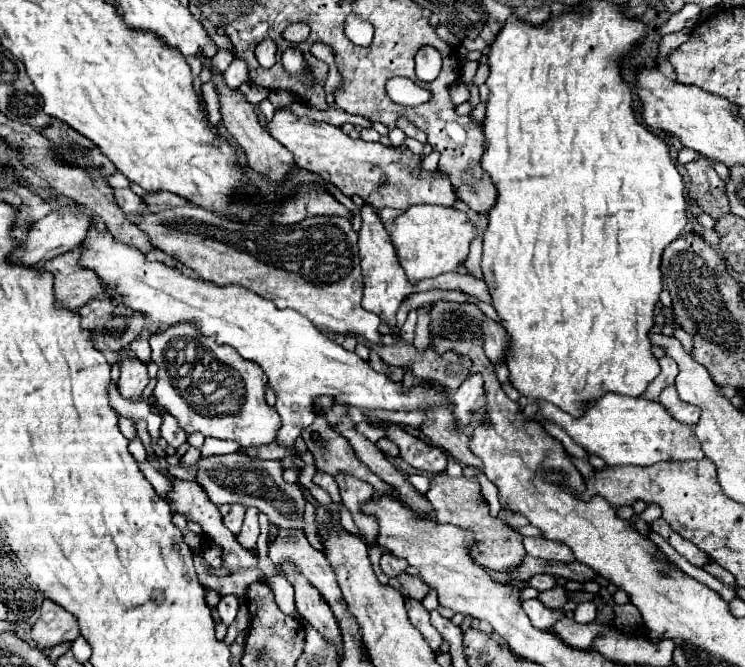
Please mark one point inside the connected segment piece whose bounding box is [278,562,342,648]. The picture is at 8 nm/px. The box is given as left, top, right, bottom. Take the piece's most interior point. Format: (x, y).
(310, 604)

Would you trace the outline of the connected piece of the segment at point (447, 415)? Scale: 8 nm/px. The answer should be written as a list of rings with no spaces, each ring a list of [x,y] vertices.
[[[432,410],[432,414],[426,414],[426,420],[420,426],[420,432],[432,440],[434,446],[440,446],[446,450],[454,460],[458,460],[464,466],[480,468],[480,458],[472,454],[468,448],[468,434],[456,432],[456,424],[450,410]]]

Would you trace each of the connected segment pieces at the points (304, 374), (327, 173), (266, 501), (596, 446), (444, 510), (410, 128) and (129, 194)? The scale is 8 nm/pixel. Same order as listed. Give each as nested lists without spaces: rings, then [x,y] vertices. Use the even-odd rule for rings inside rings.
[[[90,226],[80,246],[82,254],[78,264],[96,272],[114,304],[124,304],[126,308],[144,314],[162,330],[190,322],[204,336],[212,336],[218,344],[232,346],[242,358],[258,362],[276,394],[274,408],[282,418],[276,442],[282,446],[292,446],[300,432],[312,424],[316,418],[312,400],[316,396],[340,398],[340,402],[348,406],[366,410],[382,408],[422,412],[440,406],[442,398],[448,398],[444,388],[412,386],[410,390],[404,390],[400,382],[392,382],[384,374],[374,372],[368,362],[316,330],[302,314],[294,310],[280,310],[270,300],[264,300],[242,286],[218,286],[208,280],[186,276],[182,270],[164,262],[148,260],[140,250],[116,240],[108,230],[100,232],[96,226]]]
[[[280,108],[274,118],[266,122],[270,136],[284,144],[300,168],[314,172],[322,182],[336,186],[342,194],[358,194],[366,204],[376,210],[382,208],[408,208],[412,204],[440,204],[452,206],[458,198],[452,190],[448,176],[436,172],[424,172],[418,168],[422,156],[412,154],[408,148],[388,148],[380,142],[352,140],[340,128],[326,122],[314,122],[310,118],[296,116],[290,108]],[[388,174],[388,184],[380,182],[380,176]]]
[[[244,452],[226,456],[200,458],[196,464],[196,482],[204,488],[210,502],[222,504],[244,504],[254,506],[268,516],[268,520],[284,530],[304,530],[306,498],[298,484],[288,484],[282,478],[282,464],[278,460],[260,460]]]
[[[606,394],[600,400],[592,402],[586,408],[586,414],[574,418],[564,414],[550,402],[538,402],[540,416],[562,426],[568,436],[580,444],[586,452],[600,456],[606,464],[636,464],[636,466],[652,466],[658,462],[684,462],[684,460],[700,460],[704,452],[694,434],[694,428],[674,420],[659,402],[646,400],[642,396],[628,398],[620,394]]]
[[[436,474],[430,480],[430,490],[426,492],[426,498],[432,502],[434,512],[436,512],[436,522],[438,524],[454,524],[460,526],[462,530],[470,530],[474,534],[474,542],[470,546],[470,556],[472,560],[486,568],[488,572],[504,572],[506,568],[514,568],[522,562],[526,550],[522,546],[522,536],[514,532],[506,522],[500,518],[492,518],[488,514],[488,506],[484,500],[480,500],[480,484],[476,478],[452,478],[446,474]]]
[[[398,118],[398,122],[396,122],[396,126],[406,134],[406,136],[410,136],[410,138],[414,138],[414,140],[418,140],[420,144],[426,144],[426,134],[424,132],[420,132],[412,122],[408,122],[406,118]]]
[[[114,188],[112,190],[114,200],[118,202],[118,206],[124,212],[132,212],[132,214],[150,214],[148,206],[144,206],[144,202],[130,190],[130,188]]]

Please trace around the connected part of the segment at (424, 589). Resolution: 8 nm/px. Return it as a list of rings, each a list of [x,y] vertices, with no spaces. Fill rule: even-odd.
[[[400,574],[398,576],[400,586],[402,586],[402,594],[406,598],[414,598],[414,600],[422,600],[428,594],[428,586],[418,578],[418,576],[408,576],[408,574]]]

